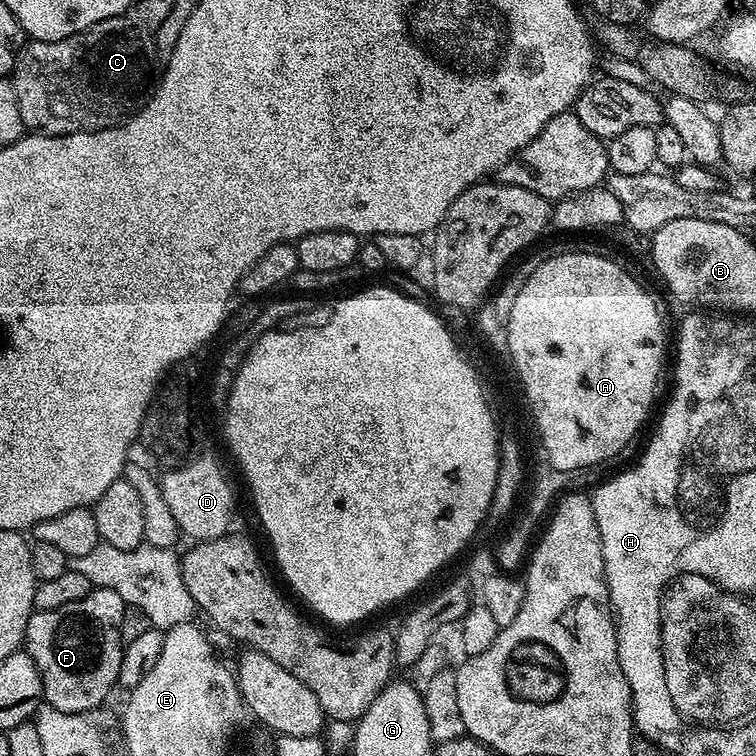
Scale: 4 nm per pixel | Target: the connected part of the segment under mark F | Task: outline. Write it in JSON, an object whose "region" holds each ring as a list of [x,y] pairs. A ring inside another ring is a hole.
{"region":[[[93,587],[86,598],[78,602],[66,602],[66,606],[58,606],[58,610],[49,612],[33,611],[26,626],[23,647],[28,657],[38,666],[38,674],[42,678],[43,703],[54,706],[54,710],[67,712],[95,712],[100,704],[116,688],[119,668],[122,666],[126,640],[120,637],[120,627],[124,624],[124,599],[113,588]]]}

